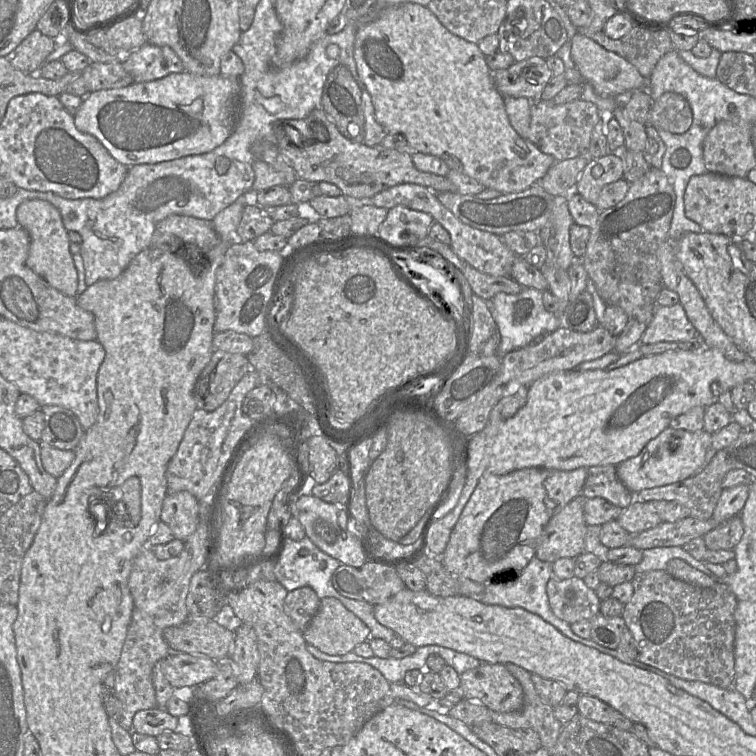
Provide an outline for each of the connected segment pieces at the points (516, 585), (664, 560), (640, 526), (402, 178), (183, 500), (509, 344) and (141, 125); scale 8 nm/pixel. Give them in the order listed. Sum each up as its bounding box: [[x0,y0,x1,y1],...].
[[482,556,600,651],[634,547,714,577],[617,498,662,534],[273,108,456,199],[160,492,200,541],[488,288,560,357],[74,71,239,168]]

